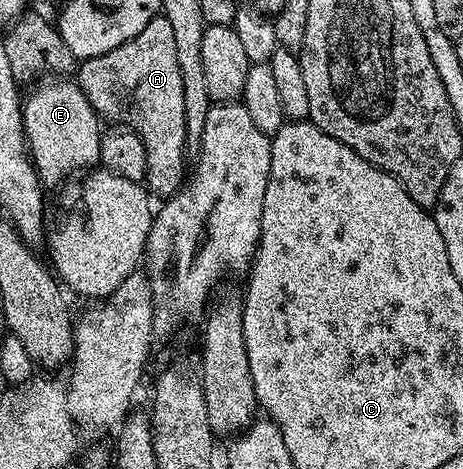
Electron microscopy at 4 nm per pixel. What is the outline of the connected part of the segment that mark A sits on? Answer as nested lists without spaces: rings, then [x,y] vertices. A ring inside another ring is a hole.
[[[156,16],[141,28],[141,32],[137,32],[137,36],[133,36],[133,40],[117,44],[113,52],[82,59],[77,66],[77,81],[100,119],[112,118],[112,123],[135,131],[141,144],[145,144],[146,189],[152,195],[160,194],[160,199],[170,198],[185,181],[183,161],[188,161],[189,155],[185,136],[185,92],[181,89],[181,68],[177,65],[177,47],[169,20]]]

